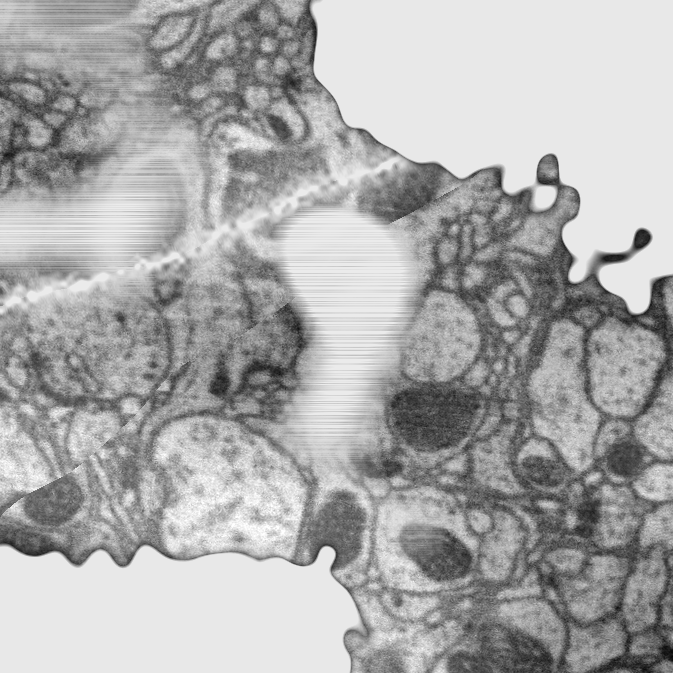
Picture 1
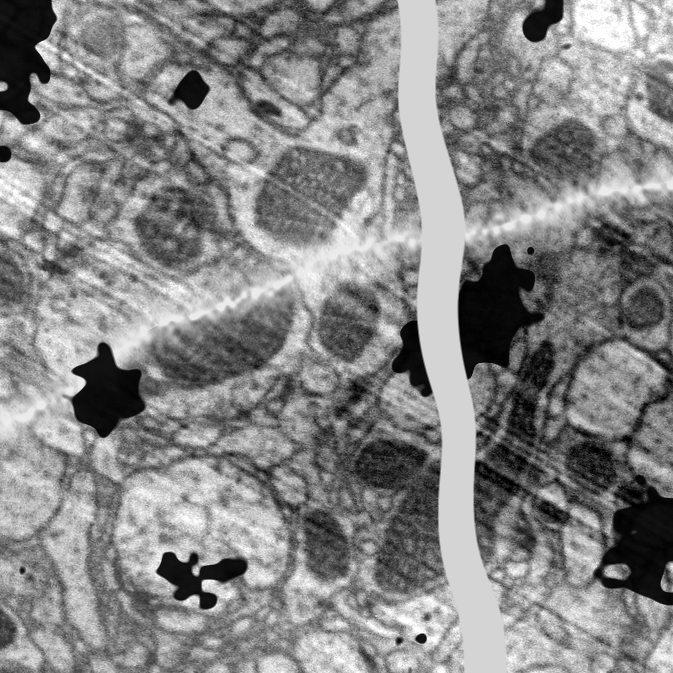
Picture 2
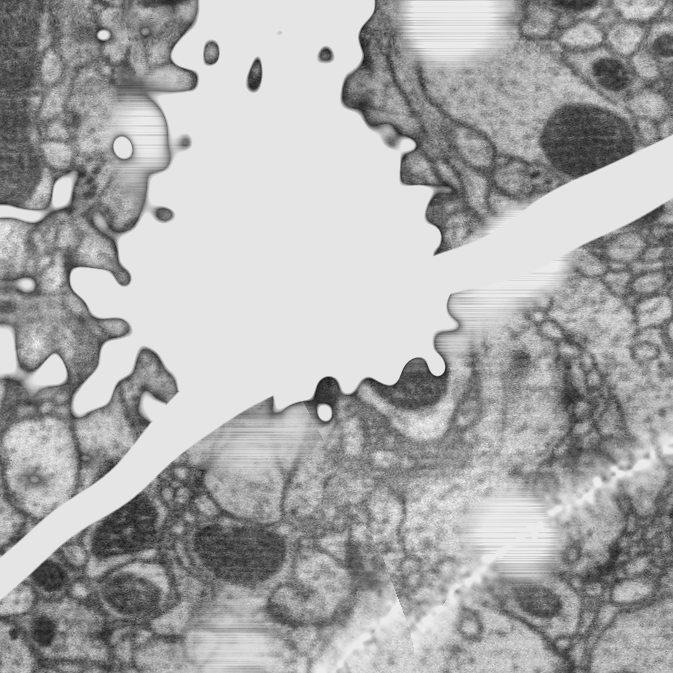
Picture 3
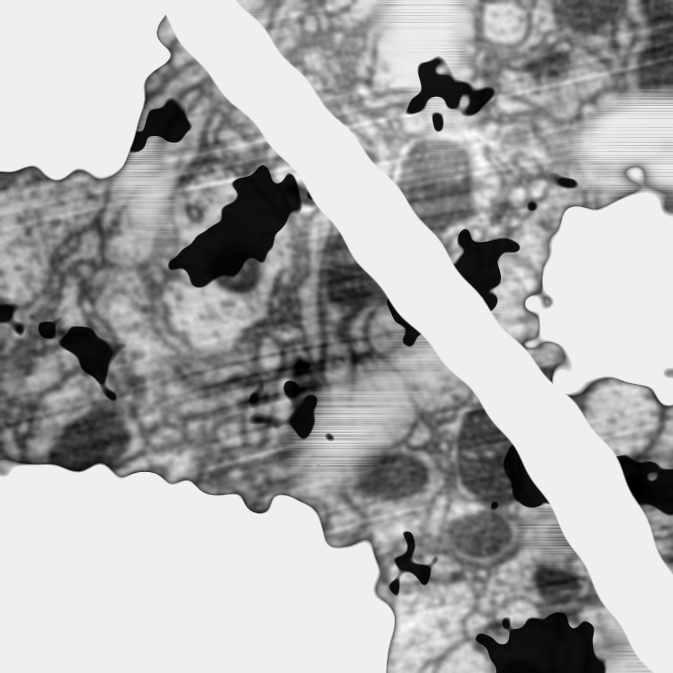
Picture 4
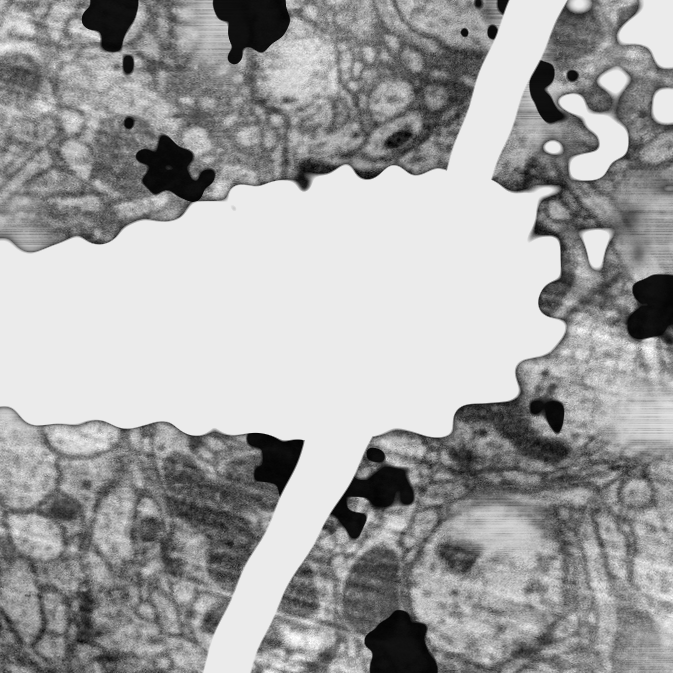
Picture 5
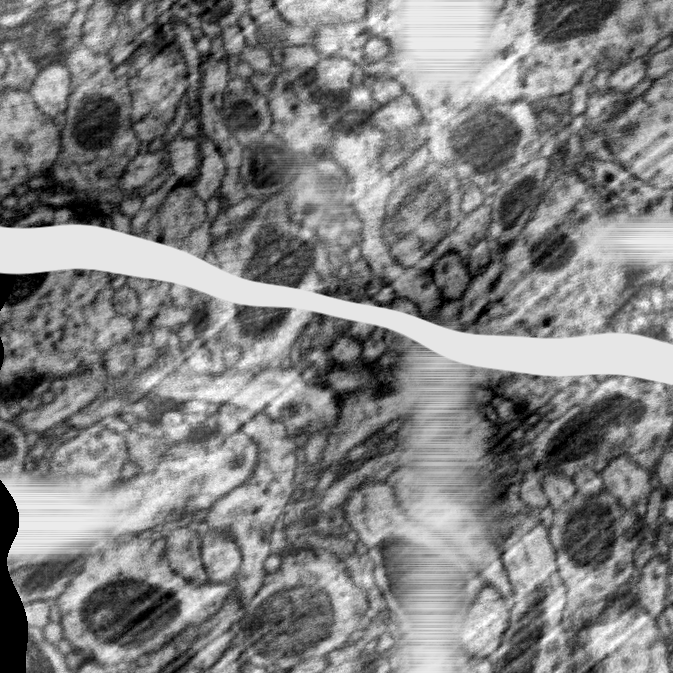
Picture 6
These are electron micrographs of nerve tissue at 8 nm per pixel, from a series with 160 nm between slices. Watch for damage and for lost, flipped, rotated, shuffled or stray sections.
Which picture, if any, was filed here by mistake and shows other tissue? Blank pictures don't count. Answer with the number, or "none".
6

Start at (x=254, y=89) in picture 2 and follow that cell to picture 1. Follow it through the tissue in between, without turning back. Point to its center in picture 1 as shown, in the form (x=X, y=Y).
(x=283, y=123)

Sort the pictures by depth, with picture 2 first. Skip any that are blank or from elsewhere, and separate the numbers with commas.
2, 5, 1, 3, 4

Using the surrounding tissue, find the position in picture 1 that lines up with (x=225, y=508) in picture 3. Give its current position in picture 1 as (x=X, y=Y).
(x=463, y=371)

